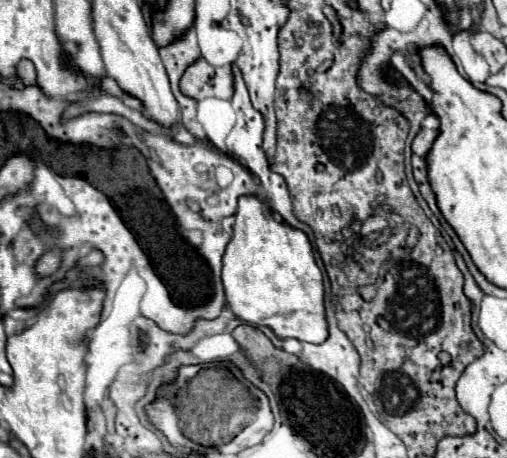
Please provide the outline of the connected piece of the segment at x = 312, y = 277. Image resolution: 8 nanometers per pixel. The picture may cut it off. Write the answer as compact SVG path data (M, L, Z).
M254 195L238 199L234 217L234 233L222 257L226 305L242 321L256 327L266 325L278 337L322 343L328 337L322 271L314 261L306 233L284 221L276 221L270 207Z

